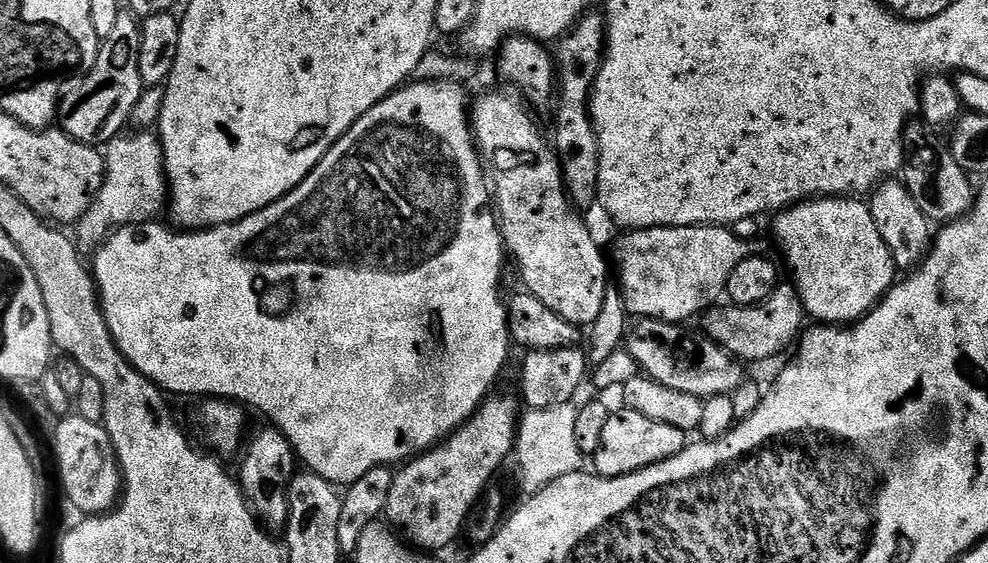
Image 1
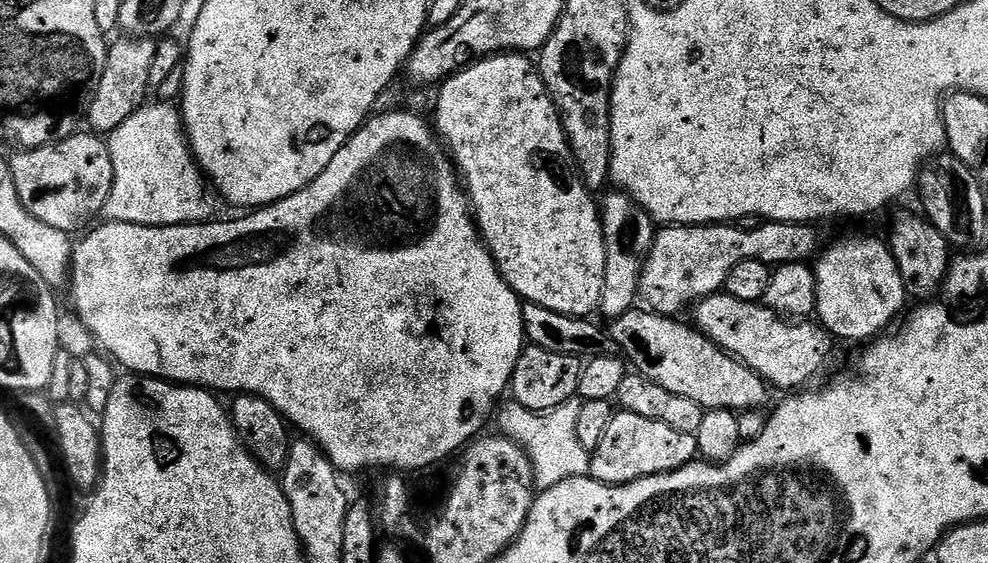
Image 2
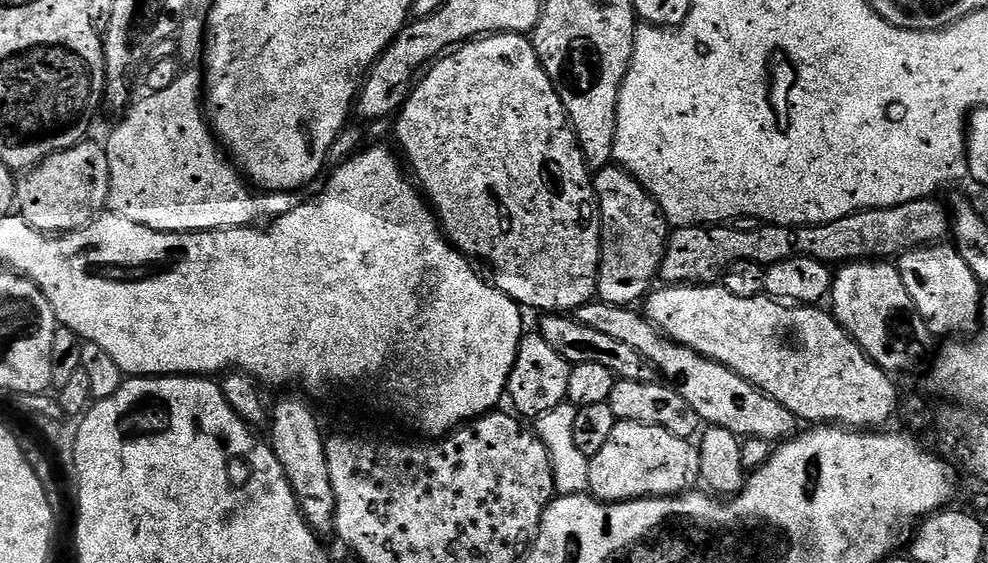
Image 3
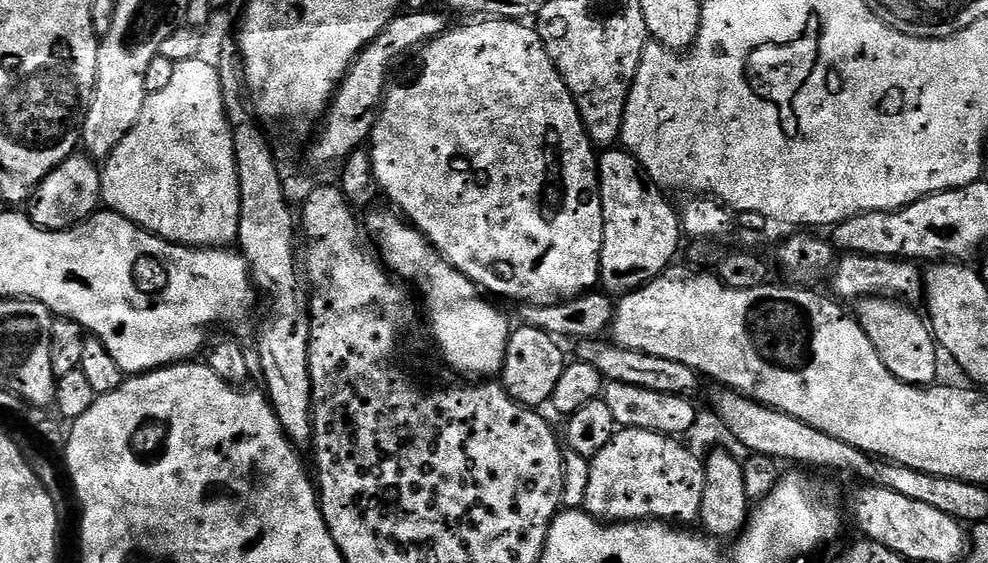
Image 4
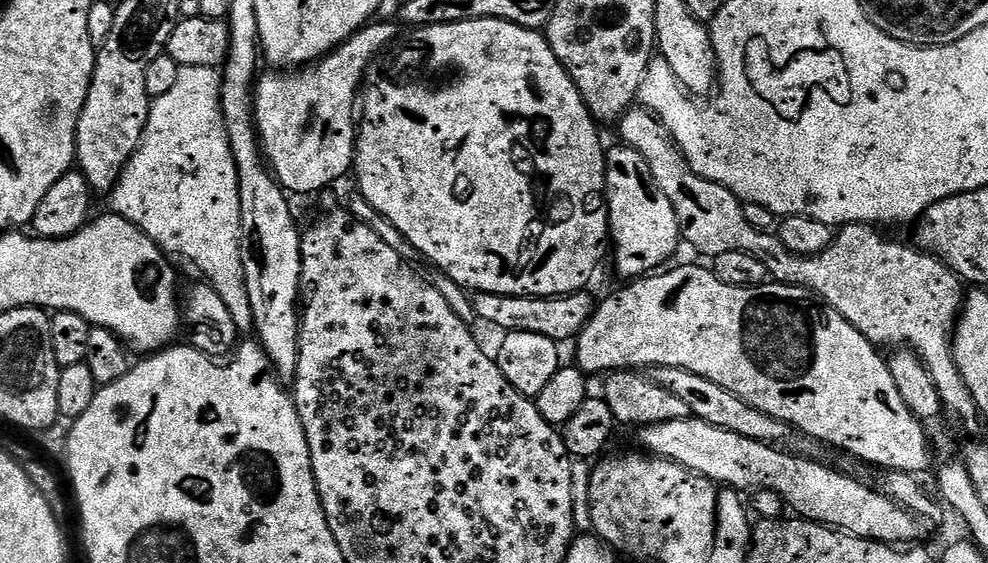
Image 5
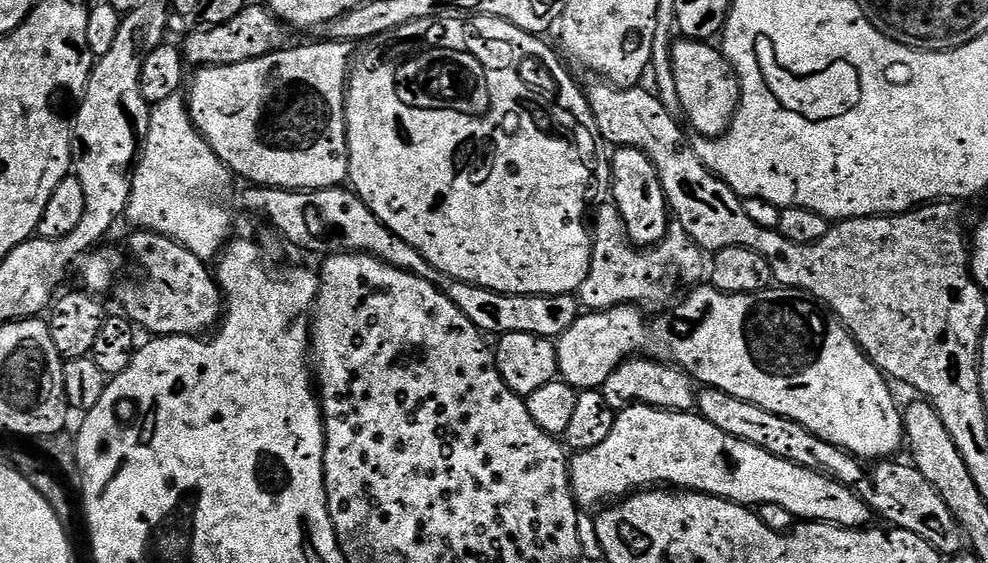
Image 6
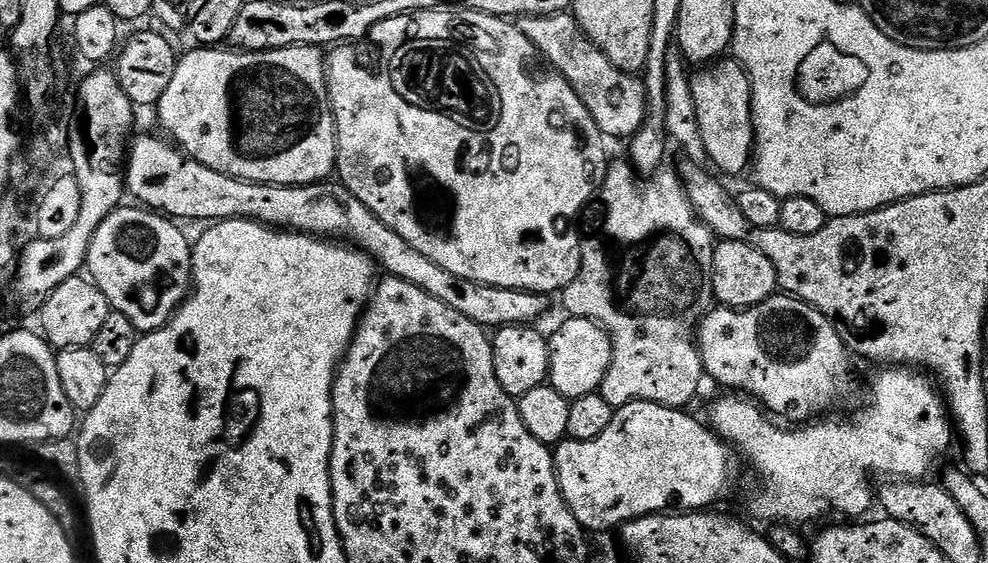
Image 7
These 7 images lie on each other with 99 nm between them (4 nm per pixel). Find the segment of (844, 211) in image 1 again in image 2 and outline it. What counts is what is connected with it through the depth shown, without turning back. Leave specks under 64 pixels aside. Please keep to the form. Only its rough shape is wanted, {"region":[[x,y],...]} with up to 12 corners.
{"region":[[836,240],[814,264],[819,323],[871,342],[905,311],[891,247]]}

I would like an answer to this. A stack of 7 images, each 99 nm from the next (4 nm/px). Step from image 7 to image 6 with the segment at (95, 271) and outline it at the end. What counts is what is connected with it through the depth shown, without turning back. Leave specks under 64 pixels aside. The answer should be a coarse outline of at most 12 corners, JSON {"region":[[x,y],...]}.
{"region":[[136,230],[140,280],[123,315],[157,336],[203,337],[222,319],[213,269]]}

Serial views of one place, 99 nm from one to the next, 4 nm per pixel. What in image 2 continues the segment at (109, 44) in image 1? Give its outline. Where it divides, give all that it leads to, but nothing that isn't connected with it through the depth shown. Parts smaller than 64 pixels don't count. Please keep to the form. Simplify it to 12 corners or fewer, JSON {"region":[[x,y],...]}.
{"region":[[152,38],[111,41],[86,104],[87,127],[113,132],[146,100]]}

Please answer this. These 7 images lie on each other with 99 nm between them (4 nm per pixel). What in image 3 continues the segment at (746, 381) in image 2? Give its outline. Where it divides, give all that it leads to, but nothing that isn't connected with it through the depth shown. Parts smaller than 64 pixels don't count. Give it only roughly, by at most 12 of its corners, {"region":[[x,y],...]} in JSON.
{"region":[[596,298],[579,324],[638,350],[705,425],[783,441],[790,410],[669,340],[635,307]]}

